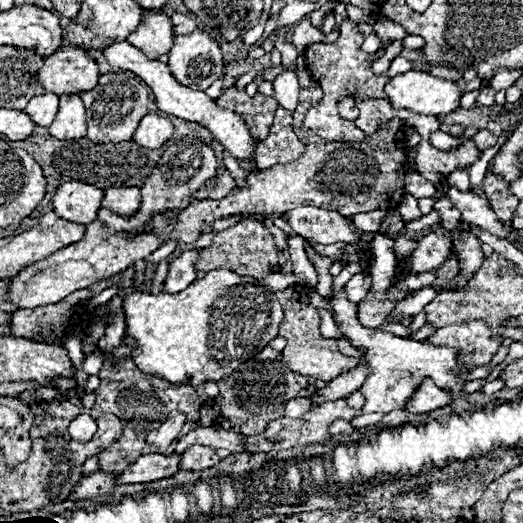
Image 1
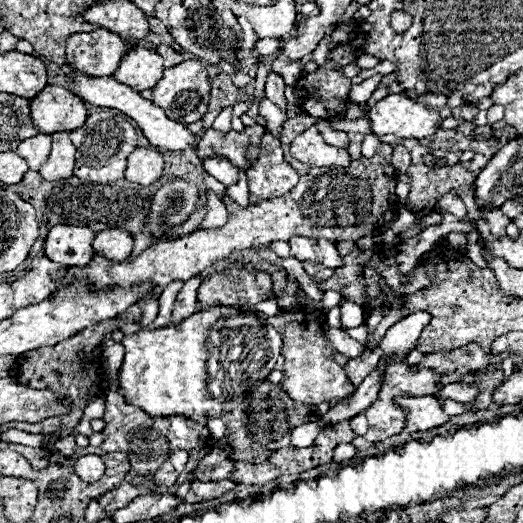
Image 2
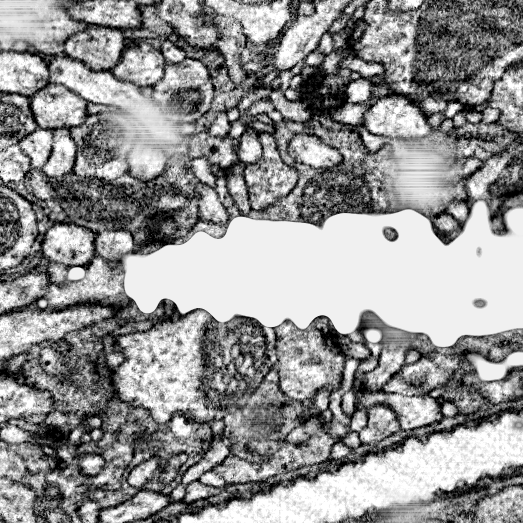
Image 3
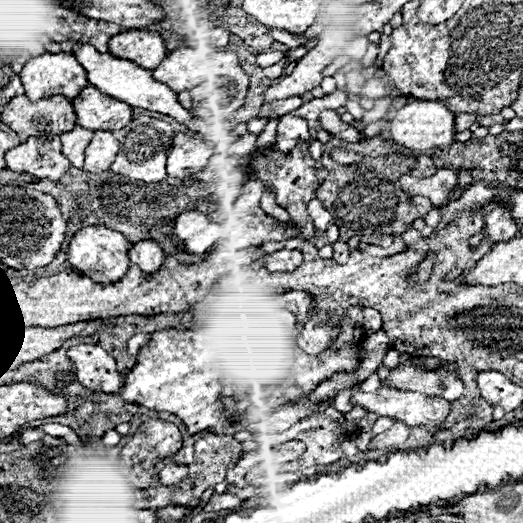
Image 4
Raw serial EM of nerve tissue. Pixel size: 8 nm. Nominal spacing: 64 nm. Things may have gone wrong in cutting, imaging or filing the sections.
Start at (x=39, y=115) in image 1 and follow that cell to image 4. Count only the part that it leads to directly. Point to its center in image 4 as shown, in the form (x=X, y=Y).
(x=74, y=145)

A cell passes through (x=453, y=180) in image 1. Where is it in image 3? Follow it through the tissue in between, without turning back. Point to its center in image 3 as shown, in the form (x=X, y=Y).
(x=459, y=210)

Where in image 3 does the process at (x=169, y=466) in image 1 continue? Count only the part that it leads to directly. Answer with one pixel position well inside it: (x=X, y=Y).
(x=146, y=504)

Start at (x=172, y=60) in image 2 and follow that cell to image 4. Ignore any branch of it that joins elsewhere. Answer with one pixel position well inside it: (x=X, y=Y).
(x=216, y=37)

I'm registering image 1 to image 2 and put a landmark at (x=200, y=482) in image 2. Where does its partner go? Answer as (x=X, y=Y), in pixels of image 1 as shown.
(x=192, y=446)

